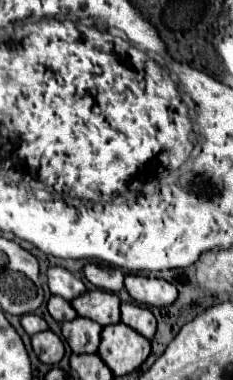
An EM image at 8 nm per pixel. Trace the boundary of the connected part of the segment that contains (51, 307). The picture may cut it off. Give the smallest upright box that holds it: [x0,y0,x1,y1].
[47,296,77,322]

